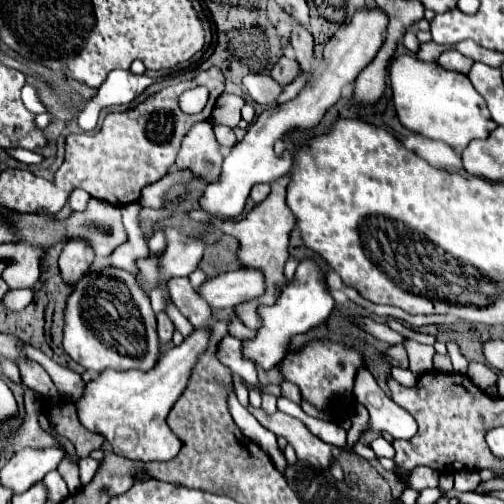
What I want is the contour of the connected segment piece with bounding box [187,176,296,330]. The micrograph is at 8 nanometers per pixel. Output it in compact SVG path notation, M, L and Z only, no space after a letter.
M284 176L284 178L278 178L276 182L272 182L270 184L272 186L272 194L262 204L254 206L252 212L246 218L238 220L238 222L236 220L220 220L220 218L213 217L201 209L193 209L187 213L196 222L211 222L220 232L228 232L234 238L238 238L240 240L240 252L238 252L238 256L240 256L242 264L256 266L256 268L264 270L264 276L266 276L266 282L268 282L268 294L264 294L264 298L252 300L252 302L244 302L244 306L236 306L236 314L240 316L240 320L248 328L254 328L254 330L262 326L258 308L260 306L272 306L274 304L274 294L276 294L274 284L284 282L282 268L284 268L284 262L288 260L288 238L290 238L290 232L296 226L296 216L294 216L290 208L288 208L288 204L286 204L286 186L288 186L288 180L290 180L290 176Z

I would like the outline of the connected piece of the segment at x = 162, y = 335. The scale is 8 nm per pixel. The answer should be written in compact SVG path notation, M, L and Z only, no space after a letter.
M158 314L158 338L160 344L168 344L174 332L174 324L170 322L170 318L166 314Z

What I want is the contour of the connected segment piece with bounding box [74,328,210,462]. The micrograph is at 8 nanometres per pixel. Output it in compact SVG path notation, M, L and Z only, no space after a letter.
M194 328L188 338L180 346L170 348L160 354L156 366L148 372L128 370L114 372L104 370L94 380L90 380L84 388L84 394L78 402L74 402L78 418L84 428L90 432L98 432L112 446L113 452L130 458L130 460L172 460L180 452L180 438L168 428L166 416L174 402L180 398L184 388L188 386L190 372L198 362L198 356L208 348L210 328Z

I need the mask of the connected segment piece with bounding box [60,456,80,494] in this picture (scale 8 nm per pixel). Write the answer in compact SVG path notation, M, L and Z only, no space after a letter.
M70 456L60 464L60 474L62 474L62 478L64 478L64 482L68 484L68 490L70 490L70 494L78 488L78 464L72 464L72 460L70 460Z

